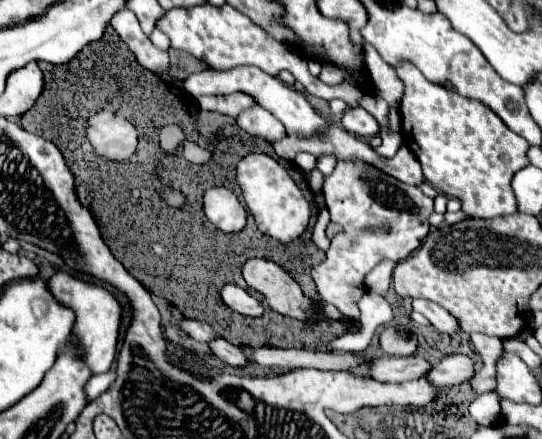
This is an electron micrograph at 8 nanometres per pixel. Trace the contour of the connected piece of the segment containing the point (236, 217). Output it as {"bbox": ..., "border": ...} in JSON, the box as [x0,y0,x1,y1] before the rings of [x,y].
{"bbox":[204,186,247,232],"border":[[[222,186],[206,190],[204,212],[208,220],[222,232],[240,232],[247,221],[246,209],[236,194]]]}

